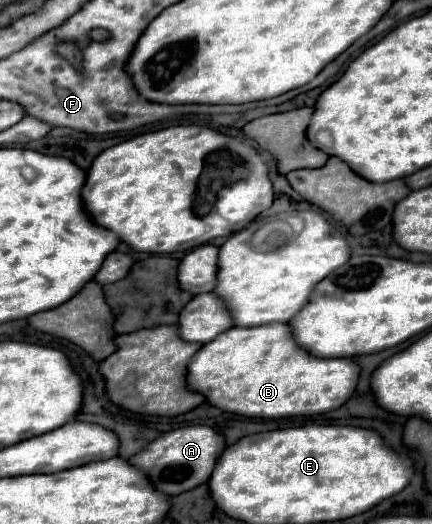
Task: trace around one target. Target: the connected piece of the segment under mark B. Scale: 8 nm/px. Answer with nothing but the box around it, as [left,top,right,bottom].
[187,323,359,419]

